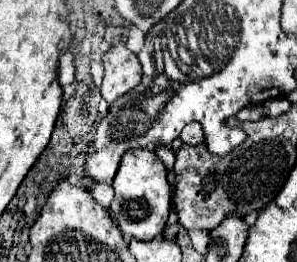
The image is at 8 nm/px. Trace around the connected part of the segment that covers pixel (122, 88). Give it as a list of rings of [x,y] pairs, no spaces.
[[[124,42],[112,46],[102,56],[102,64],[104,64],[106,72],[104,72],[100,92],[108,104],[116,102],[120,96],[134,90],[142,80],[138,56],[132,54]]]

